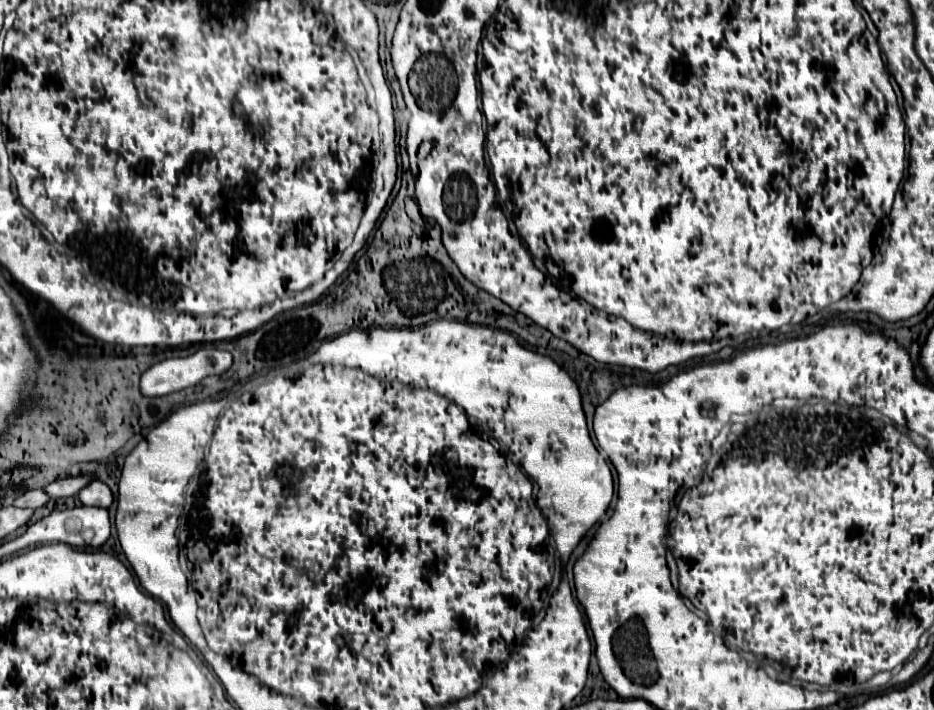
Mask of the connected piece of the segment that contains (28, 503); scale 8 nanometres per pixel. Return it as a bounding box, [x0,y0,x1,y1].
[14,489,48,509]

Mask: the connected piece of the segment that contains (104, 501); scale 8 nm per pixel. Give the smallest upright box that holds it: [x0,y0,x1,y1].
[78,479,112,507]

